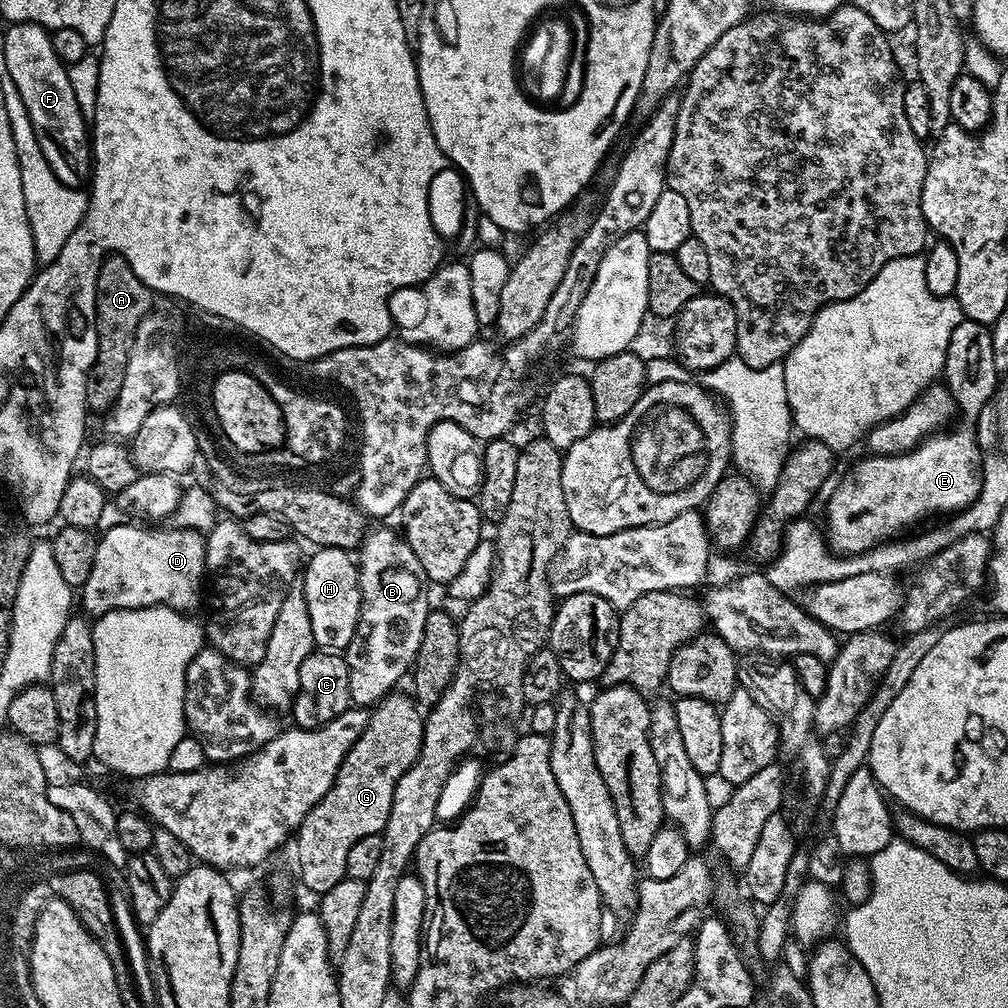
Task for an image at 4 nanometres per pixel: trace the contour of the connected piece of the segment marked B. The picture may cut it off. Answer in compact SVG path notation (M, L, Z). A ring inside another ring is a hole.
M392 528L365 531L358 549L358 571L360 617L343 657L350 670L352 704L371 709L399 685L396 683L403 676L405 679L409 675L418 646L422 646L422 630L426 630L430 603L425 585L420 585L418 558L397 529L396 532Z

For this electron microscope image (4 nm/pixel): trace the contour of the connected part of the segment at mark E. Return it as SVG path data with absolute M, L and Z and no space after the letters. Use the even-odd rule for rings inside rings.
M958 424L932 433L908 452L900 452L896 456L865 455L860 468L854 469L833 490L832 497L828 500L826 541L831 551L841 556L857 555L907 533L911 524L916 524L927 516L943 517L945 514L962 512L971 506L974 498L978 498L978 490L982 490L982 451L980 452L980 444L976 441L975 430L968 424Z

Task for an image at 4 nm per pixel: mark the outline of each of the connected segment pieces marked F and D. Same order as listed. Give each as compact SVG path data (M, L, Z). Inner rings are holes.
M9 23L4 32L6 72L14 82L32 123L38 146L54 174L66 186L80 188L90 180L90 128L80 111L67 67L54 54L49 29L41 24Z
M128 522L132 524L116 524L113 528L108 528L104 532L104 537L101 535L96 541L96 553L94 554L94 570L90 570L90 578L86 578L82 595L84 595L83 611L89 617L99 618L106 613L112 611L113 608L131 608L137 603L136 596L144 596L142 600L143 607L154 608L157 604L166 604L170 608L175 608L176 611L185 614L191 613L191 608L196 608L200 604L200 583L205 583L206 569L204 567L204 542L205 537L201 533L195 532L193 528L181 528L173 526L173 528L158 528L162 526L146 526L150 528L139 528L141 526L136 522Z

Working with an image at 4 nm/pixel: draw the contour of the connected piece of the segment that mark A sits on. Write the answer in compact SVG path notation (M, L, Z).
M109 254L100 262L96 273L96 298L94 301L94 335L96 357L88 370L86 402L94 413L107 413L122 390L122 377L126 375L126 362L130 362L130 350L142 318L153 311L154 293L147 288L122 257Z

